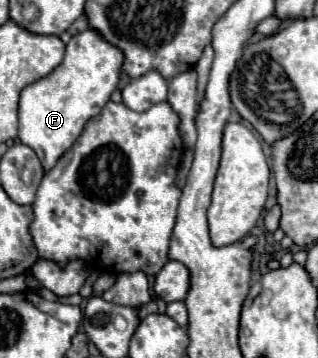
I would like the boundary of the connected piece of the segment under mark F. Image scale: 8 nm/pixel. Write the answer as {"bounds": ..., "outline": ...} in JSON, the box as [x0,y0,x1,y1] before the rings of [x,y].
{"bounds":[18,30,124,172],"outline":[[[84,30],[82,34],[72,36],[64,60],[56,70],[20,92],[18,138],[38,154],[44,172],[56,166],[58,158],[84,132],[86,122],[98,116],[110,100],[110,94],[120,80],[122,62],[124,56],[118,48],[104,42],[94,30]]]}

